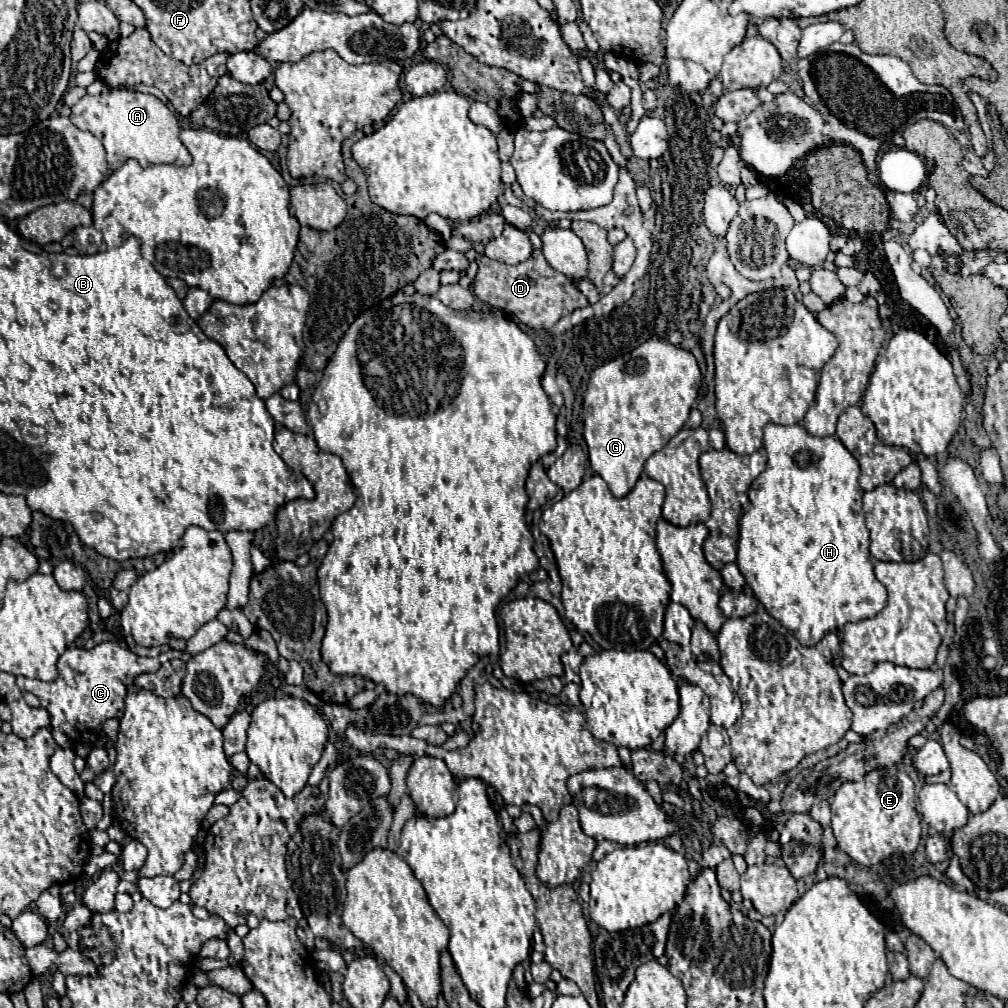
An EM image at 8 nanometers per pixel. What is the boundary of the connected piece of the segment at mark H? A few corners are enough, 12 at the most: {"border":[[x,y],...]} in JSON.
{"border":[[766,424],[736,564],[804,646],[874,616],[860,464]]}

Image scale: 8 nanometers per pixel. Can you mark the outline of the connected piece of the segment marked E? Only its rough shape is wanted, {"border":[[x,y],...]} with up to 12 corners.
{"border":[[896,766],[828,802],[838,848],[862,866],[920,842],[914,782]]}

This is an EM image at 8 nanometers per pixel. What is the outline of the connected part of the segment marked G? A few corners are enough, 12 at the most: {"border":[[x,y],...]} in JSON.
{"border":[[654,338],[590,374],[592,470],[616,498],[682,430],[702,374]]}

